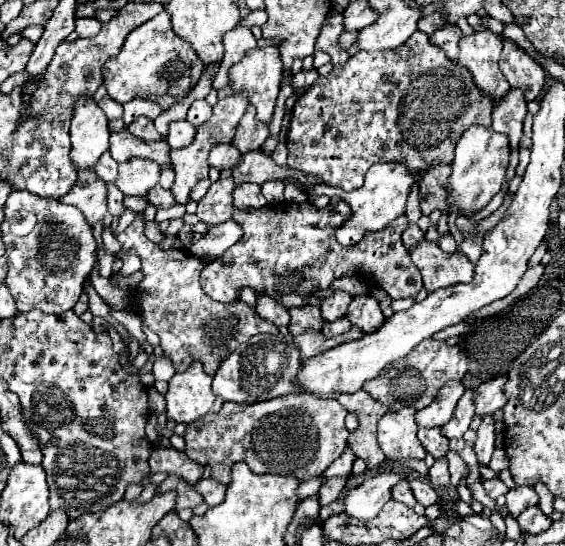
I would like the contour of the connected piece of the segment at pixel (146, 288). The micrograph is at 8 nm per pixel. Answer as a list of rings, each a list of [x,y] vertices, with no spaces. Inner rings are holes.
[[[134,219],[126,231],[118,235],[118,241],[124,249],[134,249],[142,259],[144,279],[138,287],[138,297],[142,301],[140,315],[160,337],[162,351],[168,359],[172,359],[176,371],[186,371],[192,361],[202,361],[206,373],[214,375],[218,365],[252,335],[278,333],[272,323],[262,321],[244,301],[218,303],[210,299],[198,283],[198,275],[208,259],[186,254],[185,250],[162,251],[156,243],[144,237],[144,221]]]

